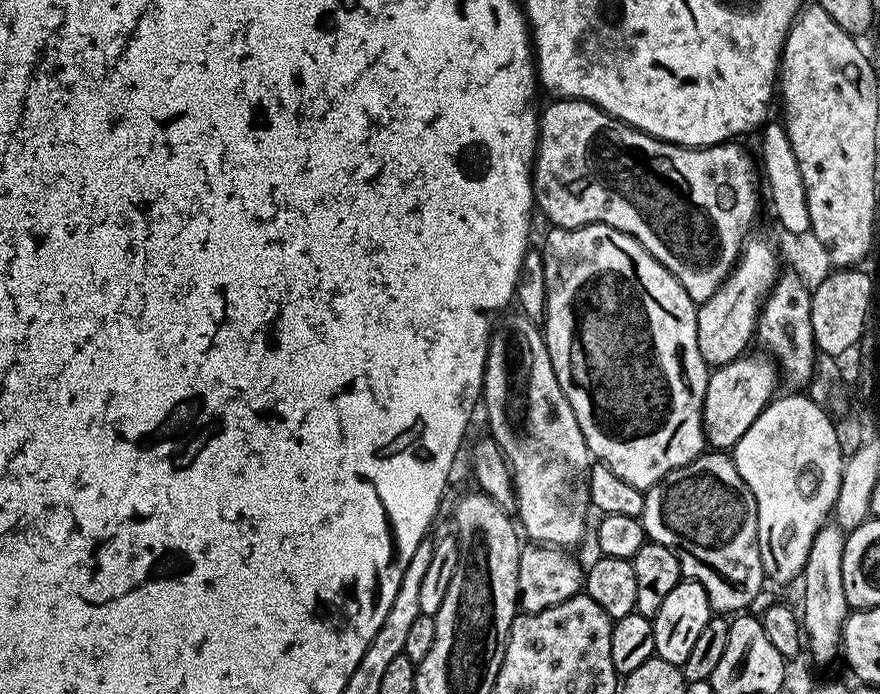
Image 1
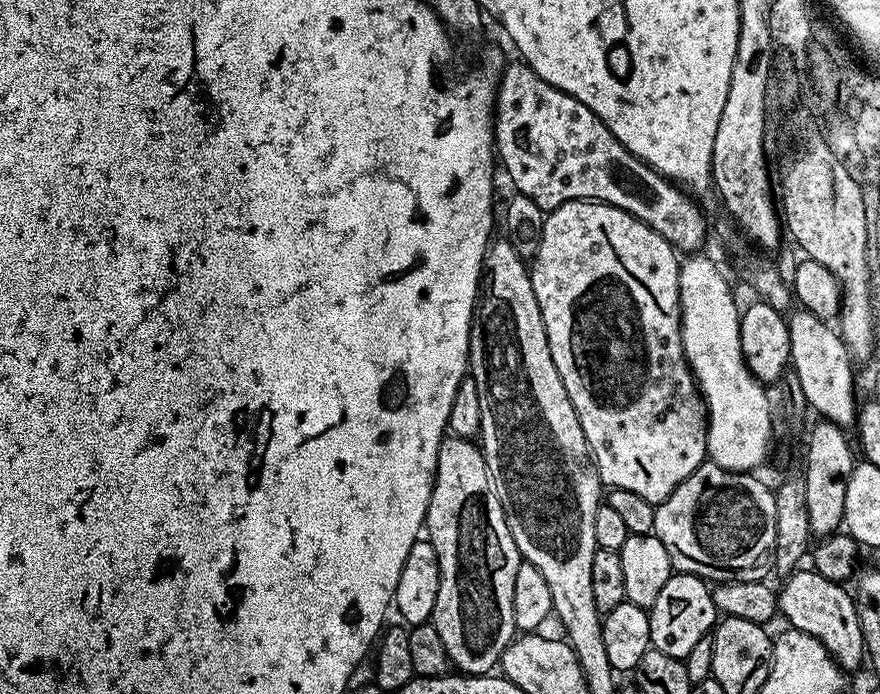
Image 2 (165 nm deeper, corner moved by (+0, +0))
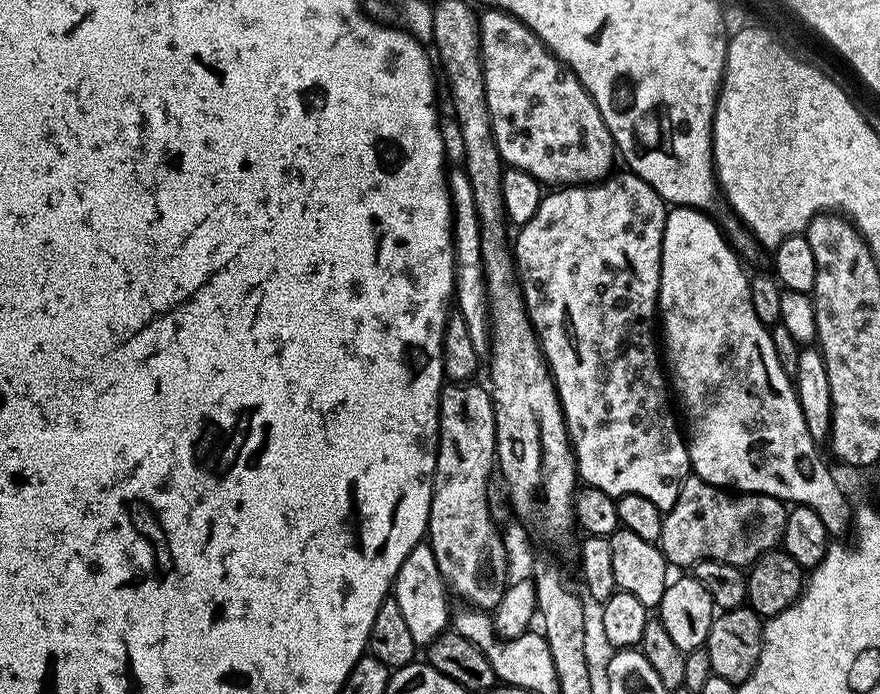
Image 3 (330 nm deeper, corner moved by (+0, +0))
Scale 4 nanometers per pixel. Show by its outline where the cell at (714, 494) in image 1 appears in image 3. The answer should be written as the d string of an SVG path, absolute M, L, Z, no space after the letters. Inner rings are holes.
M689 474L680 486L678 502L664 513L658 547L672 566L691 566L700 560L725 560L735 568L747 569L759 556L773 551L783 541L787 517L785 501L757 492L737 494Z

